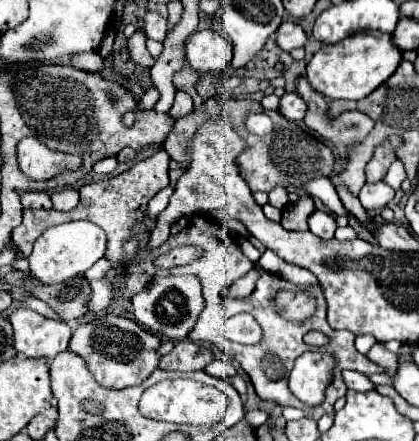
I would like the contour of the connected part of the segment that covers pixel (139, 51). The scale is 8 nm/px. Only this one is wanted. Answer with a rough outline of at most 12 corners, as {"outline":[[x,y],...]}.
{"outline":[[141,31],[129,39],[129,53],[137,65],[155,65]]}

